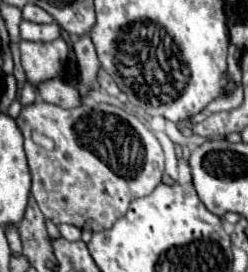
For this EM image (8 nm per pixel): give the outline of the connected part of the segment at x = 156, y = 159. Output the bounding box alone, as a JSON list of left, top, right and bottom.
[18,98,164,230]

